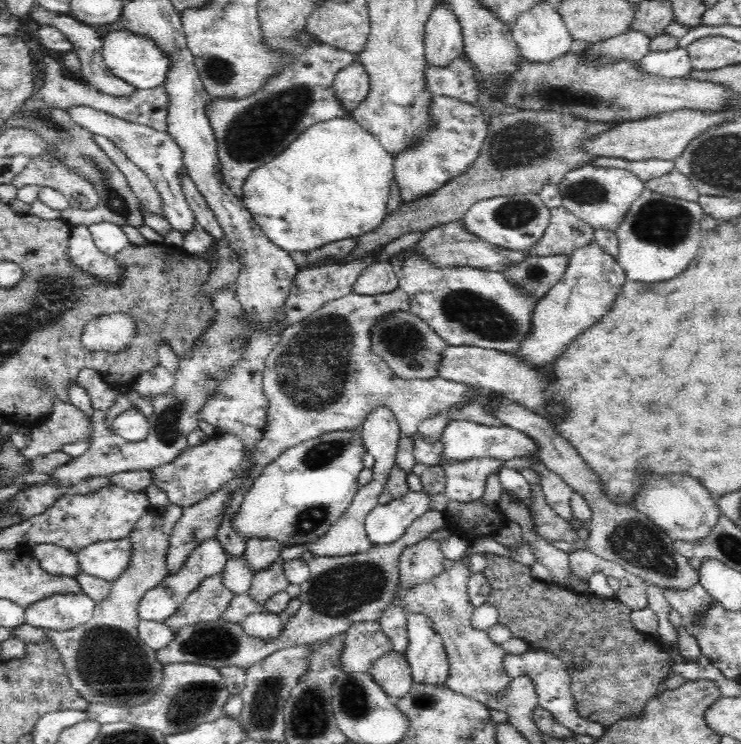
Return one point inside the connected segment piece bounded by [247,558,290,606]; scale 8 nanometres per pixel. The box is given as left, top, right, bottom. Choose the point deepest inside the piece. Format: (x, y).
(264, 585)

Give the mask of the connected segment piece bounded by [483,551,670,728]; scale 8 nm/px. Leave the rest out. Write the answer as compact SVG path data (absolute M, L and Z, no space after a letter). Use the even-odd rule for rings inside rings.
M488 551L483 555L487 562L483 575L491 586L487 602L498 609L498 622L508 628L512 637L525 640L532 650L551 652L565 664L578 716L598 721L606 728L622 719L643 718L645 707L652 696L658 694L670 666L667 652L662 649L658 637L641 633L634 626L631 607L622 603L616 595L600 597L590 592L575 593L553 582L541 582L532 575L530 566L510 560L500 553Z

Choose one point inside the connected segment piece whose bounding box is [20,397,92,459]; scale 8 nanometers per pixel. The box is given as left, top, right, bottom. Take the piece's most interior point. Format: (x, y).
(65, 425)

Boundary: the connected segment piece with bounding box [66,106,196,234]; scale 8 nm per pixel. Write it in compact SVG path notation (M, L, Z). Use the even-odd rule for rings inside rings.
M72 106L66 111L72 115L72 120L82 127L92 131L95 135L108 138L134 166L144 172L160 195L162 209L172 228L182 230L185 234L192 230L196 217L186 201L182 183L180 183L180 170L182 170L183 164L182 151L167 131L159 131L145 124L133 123L89 106Z

